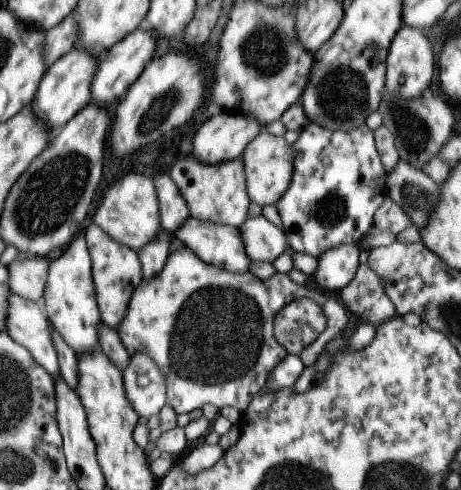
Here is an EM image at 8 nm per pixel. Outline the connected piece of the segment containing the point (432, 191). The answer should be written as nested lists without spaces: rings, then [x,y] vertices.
[[[399,158],[387,173],[386,183],[388,197],[405,211],[411,224],[422,227],[438,200],[439,185]]]

